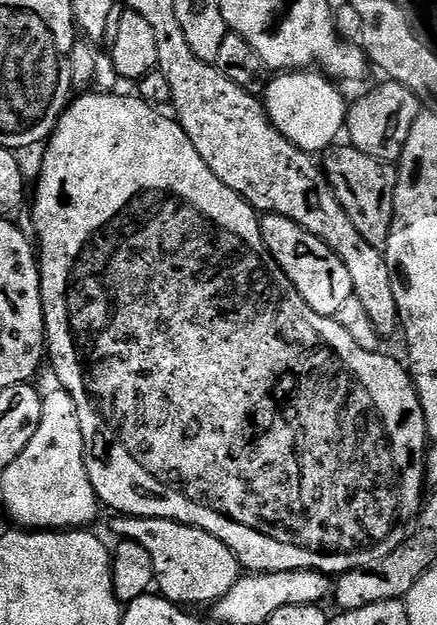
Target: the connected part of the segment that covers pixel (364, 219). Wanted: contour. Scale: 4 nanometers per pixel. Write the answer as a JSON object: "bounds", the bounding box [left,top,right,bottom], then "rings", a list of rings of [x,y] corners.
{"bounds":[324,146,398,249],"rings":[[[334,146],[325,153],[324,175],[332,186],[344,214],[352,218],[352,226],[364,234],[364,242],[385,249],[394,217],[394,195],[398,185],[398,170],[393,163],[377,160],[353,146]]]}

